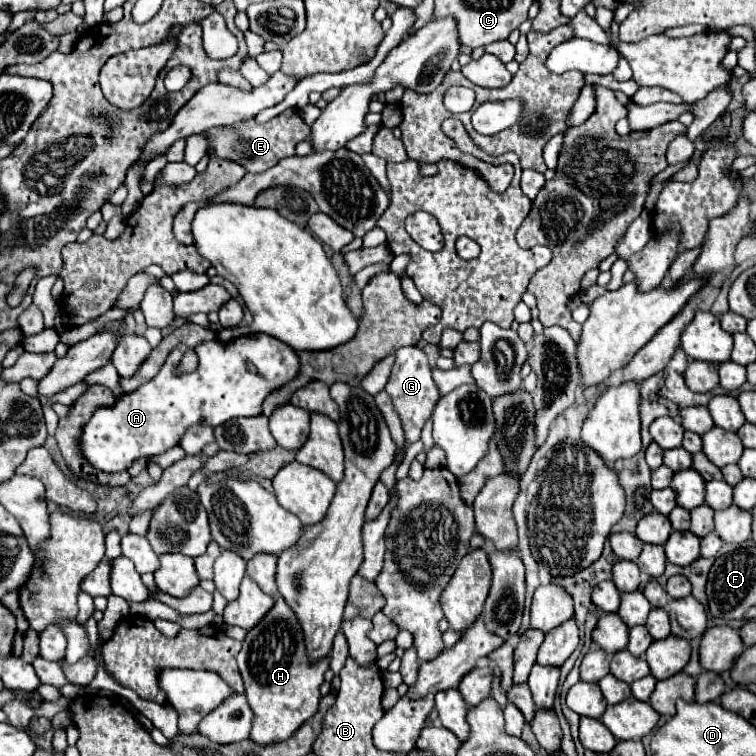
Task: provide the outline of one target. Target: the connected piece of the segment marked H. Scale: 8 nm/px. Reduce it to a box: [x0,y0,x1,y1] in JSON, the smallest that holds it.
[238,597,328,747]

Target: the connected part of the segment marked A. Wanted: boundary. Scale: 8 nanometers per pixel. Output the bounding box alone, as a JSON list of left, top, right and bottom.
[82,333,300,473]

